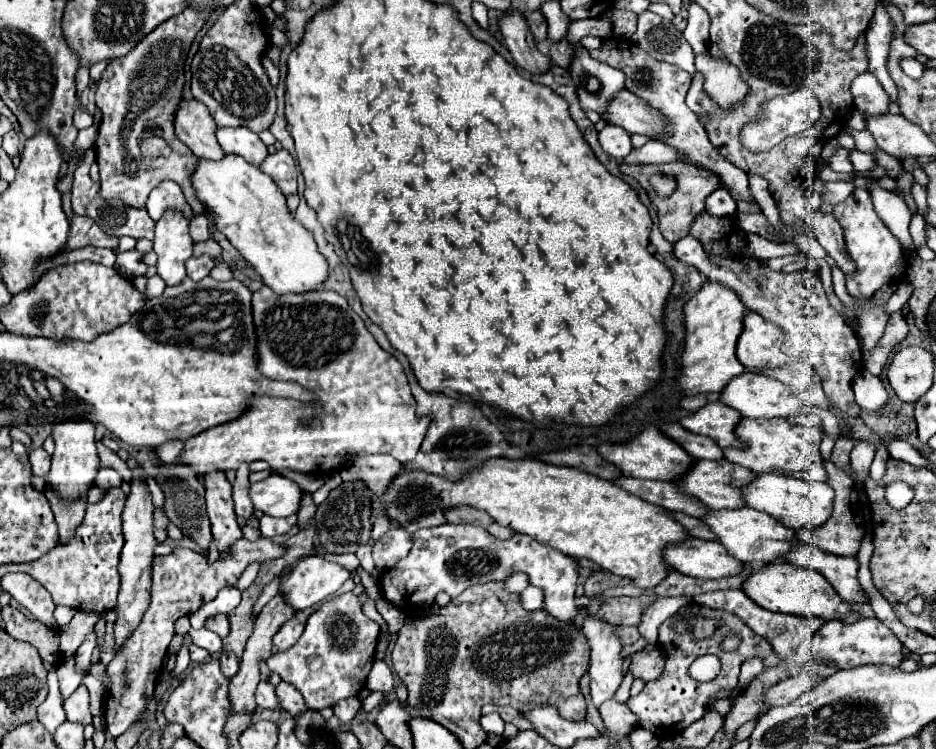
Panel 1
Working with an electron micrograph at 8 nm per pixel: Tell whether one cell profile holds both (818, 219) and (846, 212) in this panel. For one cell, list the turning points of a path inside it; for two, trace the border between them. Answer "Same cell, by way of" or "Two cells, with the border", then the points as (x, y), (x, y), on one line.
Two cells, with the border (833, 213), (842, 227), (848, 254), (857, 264), (856, 274), (847, 277)

